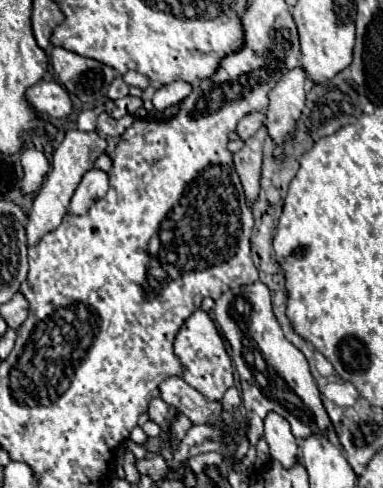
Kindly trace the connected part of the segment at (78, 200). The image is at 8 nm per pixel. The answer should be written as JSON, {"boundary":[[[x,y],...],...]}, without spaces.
{"boundary":[[[89,170],[83,176],[83,180],[79,182],[79,186],[77,186],[77,190],[75,190],[73,198],[71,198],[67,214],[73,214],[73,216],[85,214],[95,200],[105,196],[107,188],[109,188],[107,174],[101,172],[101,170]]]}

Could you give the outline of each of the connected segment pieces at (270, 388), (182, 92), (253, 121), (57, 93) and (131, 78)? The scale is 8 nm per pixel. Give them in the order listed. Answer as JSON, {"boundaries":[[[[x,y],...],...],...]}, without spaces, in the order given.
{"boundaries":[[[[255,282],[239,290],[229,290],[215,300],[213,314],[233,350],[231,356],[239,372],[243,406],[251,420],[251,430],[247,434],[251,450],[261,436],[267,412],[277,412],[287,418],[295,438],[309,438],[309,434],[317,434],[317,430],[327,434],[331,430],[331,420],[321,402],[321,392],[309,372],[305,356],[281,332],[271,308],[269,288],[263,282]]],[[[173,82],[173,84],[161,86],[161,88],[155,90],[153,106],[155,106],[155,110],[165,110],[165,108],[169,108],[173,104],[179,104],[189,94],[191,94],[191,84],[187,84],[187,82]]],[[[261,112],[247,114],[247,116],[245,116],[245,118],[241,118],[241,122],[237,124],[235,132],[239,134],[239,138],[241,138],[241,140],[247,140],[247,138],[251,138],[251,136],[259,130],[259,126],[263,124],[263,120],[265,120],[265,114],[261,114]]],[[[37,82],[25,92],[25,100],[29,106],[39,112],[47,114],[49,118],[65,118],[71,112],[71,98],[67,90],[57,82]]],[[[125,72],[123,78],[125,78],[125,82],[127,82],[129,86],[141,88],[141,90],[145,90],[145,88],[149,86],[149,78],[143,76],[143,74],[139,74],[139,72]]]]}

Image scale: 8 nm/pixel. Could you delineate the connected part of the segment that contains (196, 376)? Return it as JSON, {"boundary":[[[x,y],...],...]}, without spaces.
{"boundary":[[[197,308],[181,326],[181,330],[177,332],[177,338],[173,342],[173,352],[177,354],[181,366],[183,366],[183,374],[181,378],[193,386],[195,390],[199,390],[201,394],[205,394],[205,398],[219,402],[223,398],[223,394],[235,386],[235,376],[233,376],[233,364],[227,356],[223,338],[219,336],[215,322],[211,320],[211,316],[207,312],[203,312],[201,308]]]}

